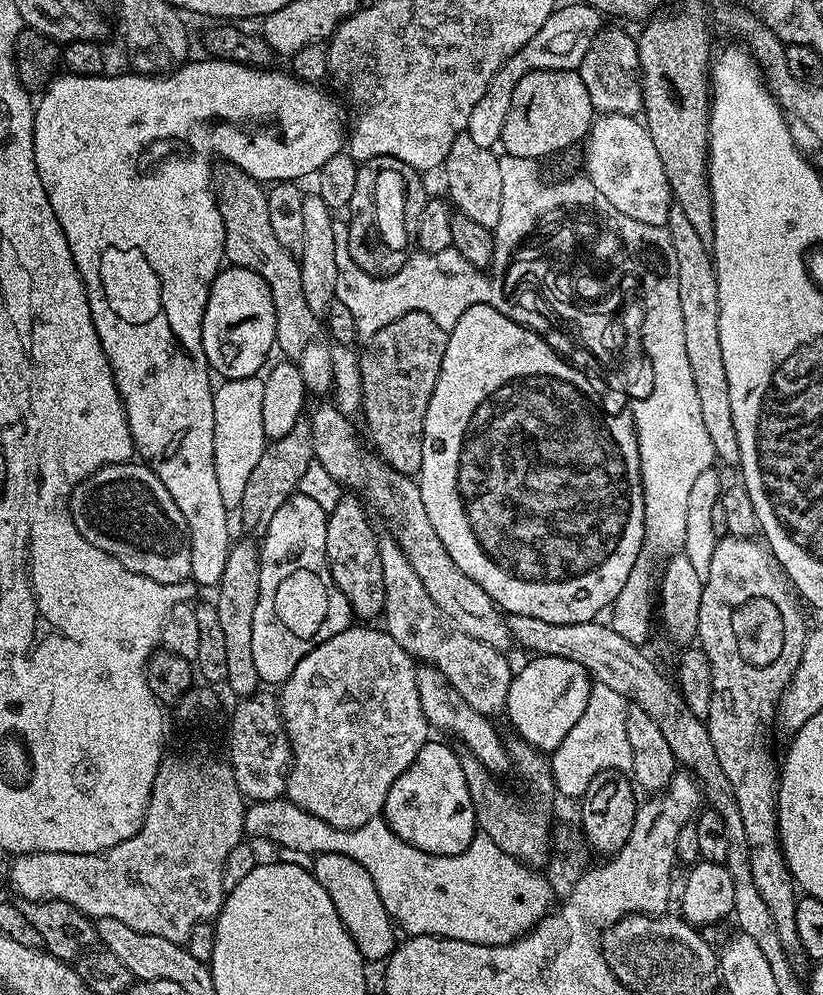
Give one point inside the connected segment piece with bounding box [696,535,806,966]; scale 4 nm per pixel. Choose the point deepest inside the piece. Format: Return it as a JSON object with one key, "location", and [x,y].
{"location":[748,625]}

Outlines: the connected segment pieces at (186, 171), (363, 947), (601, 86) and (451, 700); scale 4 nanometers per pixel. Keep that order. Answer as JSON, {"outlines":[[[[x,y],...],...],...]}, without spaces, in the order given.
{"outlines":[[[[189,59],[167,74],[141,74],[132,70],[129,71],[129,76],[57,75],[35,101],[32,114],[32,149],[38,178],[42,178],[42,186],[54,210],[54,218],[58,218],[66,234],[70,254],[84,283],[94,330],[98,330],[98,342],[102,342],[102,350],[110,362],[118,394],[124,403],[135,451],[139,459],[147,464],[148,469],[162,482],[162,486],[170,490],[170,498],[174,498],[178,510],[182,510],[182,518],[186,518],[190,533],[190,566],[194,570],[194,580],[200,584],[216,586],[222,578],[222,570],[226,570],[226,558],[232,549],[234,536],[228,533],[229,505],[224,503],[222,490],[218,490],[218,474],[214,466],[214,376],[208,366],[206,350],[202,346],[202,318],[210,286],[226,260],[224,223],[218,207],[218,196],[214,191],[211,152],[221,152],[226,159],[232,160],[228,162],[242,169],[247,176],[263,178],[265,181],[268,179],[268,182],[300,182],[303,181],[303,176],[315,177],[320,167],[345,147],[346,120],[344,124],[344,112],[340,109],[339,99],[336,101],[334,97],[319,92],[321,89],[317,85],[297,80],[287,71],[284,73],[276,72],[277,70],[272,68],[249,68],[246,64],[235,64],[229,60],[203,59]]],[[[322,854],[315,857],[311,874],[318,886],[330,894],[330,902],[334,902],[338,918],[342,918],[350,938],[354,938],[354,946],[358,946],[365,961],[387,961],[398,943],[398,932],[386,906],[382,906],[378,890],[374,888],[374,878],[370,878],[370,874],[366,874],[365,868],[358,866],[358,862],[346,858],[346,854]]],[[[605,27],[596,37],[586,58],[579,66],[582,82],[590,90],[590,102],[593,109],[600,114],[622,114],[636,116],[644,107],[644,91],[640,74],[640,58],[636,49],[637,37],[620,28]]],[[[427,662],[421,663],[416,670],[416,681],[418,698],[422,698],[422,714],[435,731],[437,728],[440,732],[449,732],[454,739],[461,740],[468,747],[470,755],[490,773],[501,774],[500,772],[510,768],[510,748],[507,743],[504,745],[496,733],[496,728],[492,725],[495,723],[478,710],[474,710],[474,706],[470,706],[466,698],[462,698],[462,694],[458,694],[458,690],[454,690],[454,686],[446,682],[446,678],[437,668]]]]}

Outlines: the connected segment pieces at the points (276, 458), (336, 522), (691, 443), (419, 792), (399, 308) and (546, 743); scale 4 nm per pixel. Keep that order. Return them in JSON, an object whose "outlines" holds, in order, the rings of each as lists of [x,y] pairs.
{"outlines":[[[[308,422],[296,424],[290,434],[271,441],[265,447],[262,458],[258,458],[258,466],[254,466],[250,478],[246,478],[246,490],[242,490],[242,502],[238,505],[240,520],[249,537],[263,537],[270,526],[270,518],[274,518],[274,510],[278,510],[278,506],[282,506],[282,502],[291,496],[297,495],[302,474],[306,474],[315,458],[312,425]]],[[[356,494],[341,495],[338,506],[328,513],[326,522],[326,558],[334,582],[352,607],[353,617],[368,622],[371,616],[379,617],[384,611],[382,586],[382,558],[378,554],[378,532],[368,521],[369,513]]],[[[670,278],[656,281],[648,293],[648,320],[642,326],[646,350],[656,360],[656,392],[652,400],[642,407],[633,407],[630,415],[636,425],[636,441],[640,455],[640,477],[644,487],[644,545],[640,547],[634,570],[622,586],[622,594],[610,609],[610,625],[618,634],[622,634],[631,644],[643,645],[644,639],[652,632],[654,622],[654,593],[658,588],[658,573],[665,561],[683,549],[686,542],[686,501],[693,483],[707,468],[717,463],[714,445],[710,443],[710,434],[702,422],[702,409],[698,402],[698,389],[694,386],[694,374],[690,374],[690,361],[686,359],[686,337],[682,331],[682,306],[678,302],[678,282]]],[[[440,738],[429,739],[418,750],[414,762],[398,774],[390,794],[386,794],[382,819],[410,846],[435,856],[462,854],[478,834],[474,802],[470,798],[468,783],[460,765],[461,757],[455,756]]],[[[336,218],[333,219],[332,226],[334,228],[334,262],[338,262],[336,299],[342,302],[342,306],[346,306],[346,310],[350,310],[350,314],[354,318],[356,335],[361,341],[371,340],[374,334],[378,334],[378,330],[382,330],[382,326],[390,326],[390,322],[402,318],[402,314],[421,312],[434,318],[434,322],[438,322],[438,326],[450,330],[456,325],[458,318],[462,318],[462,314],[466,314],[466,310],[470,310],[470,306],[489,304],[491,308],[496,308],[499,312],[506,308],[504,300],[500,300],[498,280],[489,275],[487,271],[475,268],[473,264],[466,262],[466,258],[462,258],[462,254],[458,254],[453,247],[441,252],[413,251],[409,255],[408,261],[397,272],[379,276],[362,270],[356,265],[354,258],[350,258],[347,223],[343,219]]],[[[533,655],[531,659],[521,672],[519,669],[513,675],[510,682],[509,697],[520,696],[520,704],[513,703],[510,712],[528,719],[523,739],[533,748],[551,754],[556,751],[562,738],[570,734],[574,722],[582,718],[582,710],[586,710],[594,680],[587,669],[568,658]]]]}

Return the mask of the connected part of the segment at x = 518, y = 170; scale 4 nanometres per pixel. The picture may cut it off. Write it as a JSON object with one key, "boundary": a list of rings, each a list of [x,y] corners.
{"boundary":[[[507,154],[500,156],[500,169],[502,170],[502,218],[498,218],[494,229],[496,245],[494,246],[494,258],[490,265],[490,272],[506,274],[506,266],[518,258],[514,252],[522,246],[522,238],[530,232],[530,226],[538,226],[546,216],[556,210],[556,204],[584,204],[584,210],[596,216],[609,216],[620,220],[618,210],[610,206],[610,202],[594,186],[594,182],[588,180],[587,175],[580,174],[573,180],[544,180],[540,173],[541,165],[534,160],[526,158],[514,158]]]}

